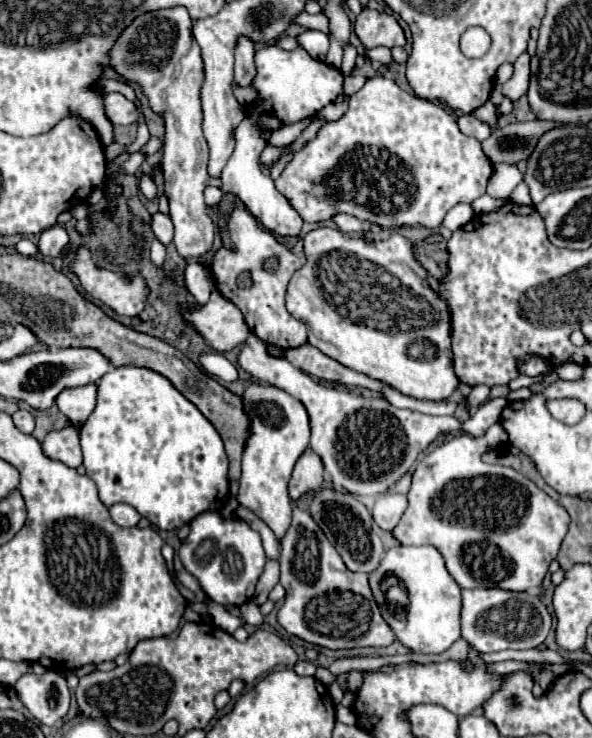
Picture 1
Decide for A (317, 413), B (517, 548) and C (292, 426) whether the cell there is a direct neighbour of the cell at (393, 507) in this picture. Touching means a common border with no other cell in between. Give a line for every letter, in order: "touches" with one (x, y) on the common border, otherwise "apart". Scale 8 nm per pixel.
A: touches (382, 493)
B: touches (402, 513)
C: apart

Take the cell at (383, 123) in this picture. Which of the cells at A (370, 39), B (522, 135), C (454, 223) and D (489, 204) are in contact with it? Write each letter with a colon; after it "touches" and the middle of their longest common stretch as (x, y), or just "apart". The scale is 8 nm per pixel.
A: apart
B: touches (486, 154)
C: touches (451, 208)
D: touches (478, 198)

